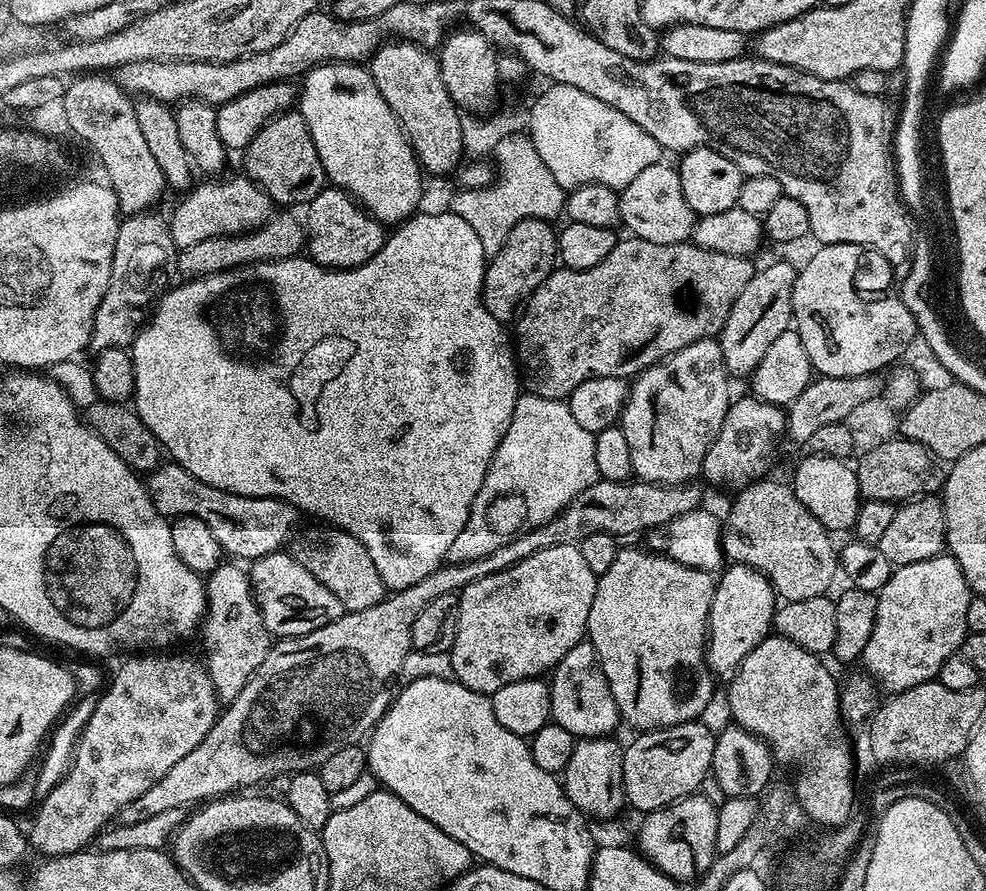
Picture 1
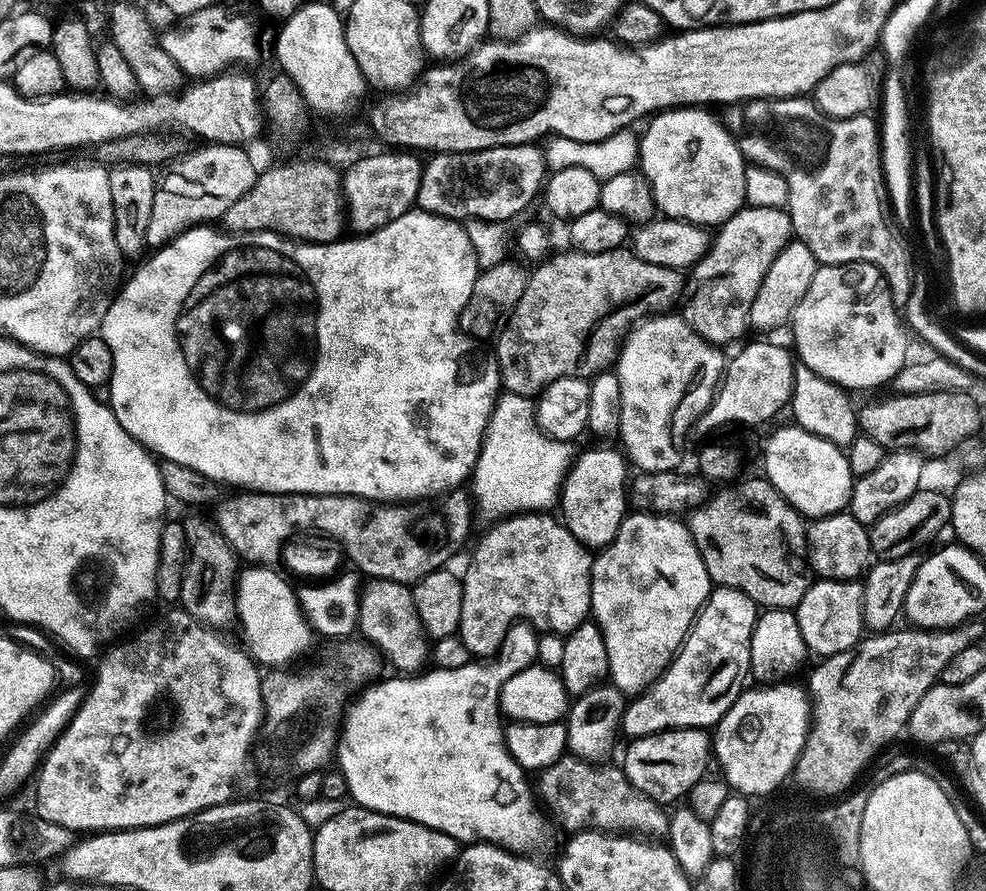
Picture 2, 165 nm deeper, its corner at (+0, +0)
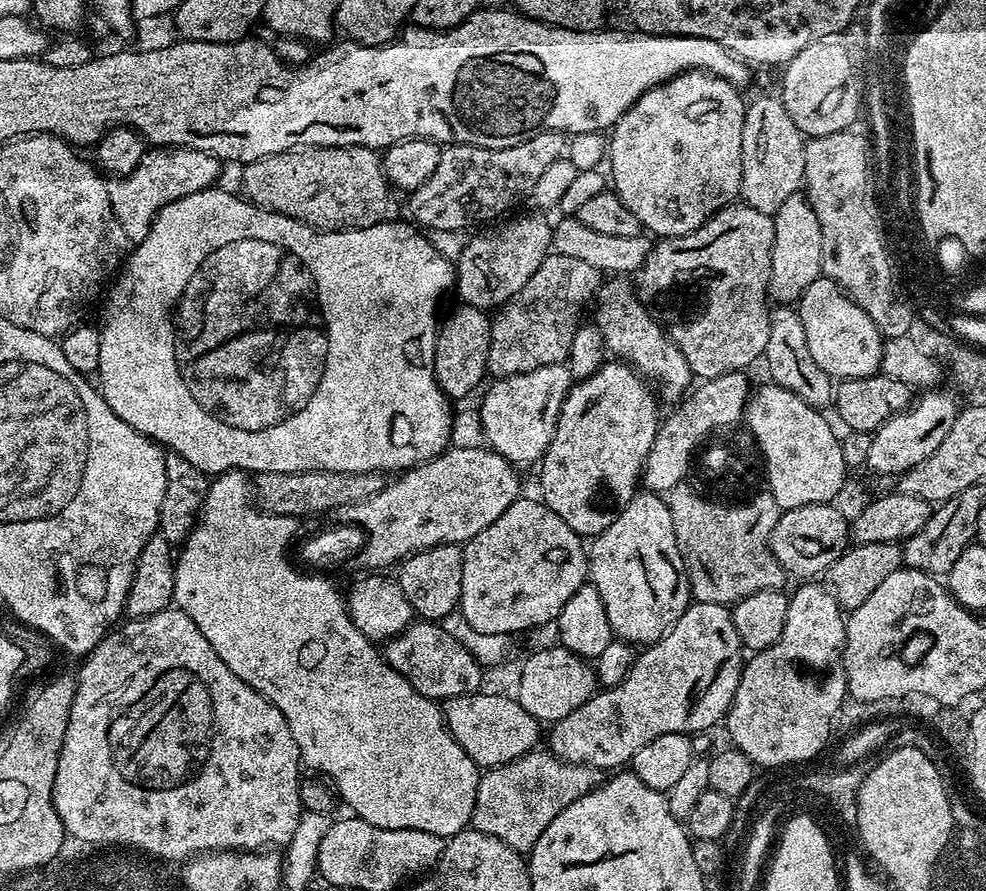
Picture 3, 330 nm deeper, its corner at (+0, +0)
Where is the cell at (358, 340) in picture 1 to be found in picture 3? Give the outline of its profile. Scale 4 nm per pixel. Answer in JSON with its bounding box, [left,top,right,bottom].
[98,186,454,474]

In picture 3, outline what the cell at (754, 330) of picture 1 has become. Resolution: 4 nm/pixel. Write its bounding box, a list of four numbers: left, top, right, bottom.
[768,195,824,306]

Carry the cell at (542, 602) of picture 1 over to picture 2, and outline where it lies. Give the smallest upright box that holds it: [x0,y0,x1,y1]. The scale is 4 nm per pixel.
[459,512,593,658]

